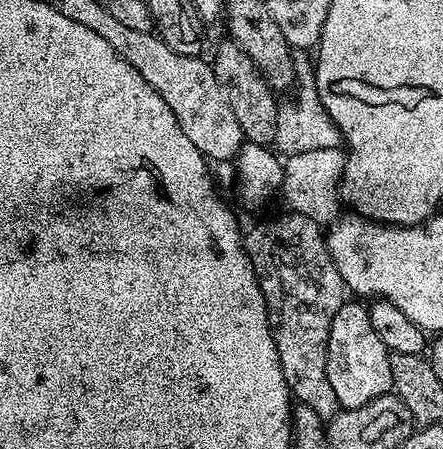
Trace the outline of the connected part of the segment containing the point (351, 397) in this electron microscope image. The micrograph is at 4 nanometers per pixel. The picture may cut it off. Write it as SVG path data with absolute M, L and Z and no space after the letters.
M345 301L342 309L334 313L334 321L330 321L326 377L330 377L334 397L338 397L340 406L344 409L358 409L392 391L390 352L386 345L382 345L378 333L374 333L371 328L368 310L363 302Z

